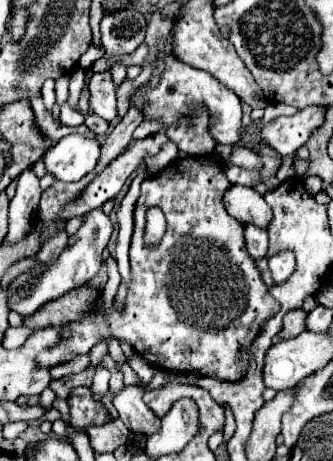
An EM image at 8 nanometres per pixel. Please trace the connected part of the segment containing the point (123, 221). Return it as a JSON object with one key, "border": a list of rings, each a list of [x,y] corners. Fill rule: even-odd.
{"border":[[[142,170],[136,174],[136,178],[130,184],[130,190],[126,192],[124,200],[118,206],[116,220],[118,220],[118,238],[116,238],[116,252],[114,258],[118,262],[118,272],[122,276],[120,290],[116,294],[116,300],[122,302],[122,294],[126,294],[126,284],[130,280],[130,264],[128,264],[128,248],[130,248],[130,238],[134,230],[134,206],[140,196],[140,184],[150,176],[148,170]]]}

